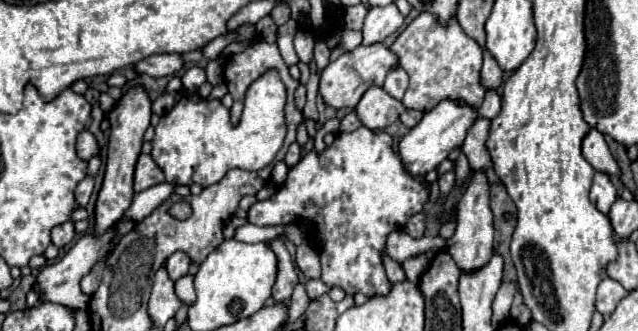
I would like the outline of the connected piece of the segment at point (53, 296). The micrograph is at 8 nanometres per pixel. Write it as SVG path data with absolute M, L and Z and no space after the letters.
M111 226L107 232L103 234L83 234L75 246L69 248L69 252L61 258L61 260L55 260L51 264L47 264L39 276L37 276L37 282L35 286L41 290L41 298L43 300L49 300L49 302L57 302L57 304L63 304L63 306L71 306L71 308L77 308L77 310L87 310L89 306L89 296L83 294L81 290L81 278L85 274L89 274L89 270L99 262L103 260L111 250L113 250L113 238L117 234L117 228Z

